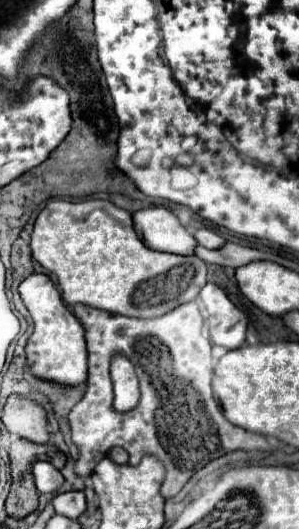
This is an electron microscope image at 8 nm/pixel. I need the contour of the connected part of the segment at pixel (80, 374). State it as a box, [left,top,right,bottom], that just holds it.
[19,274,87,386]

